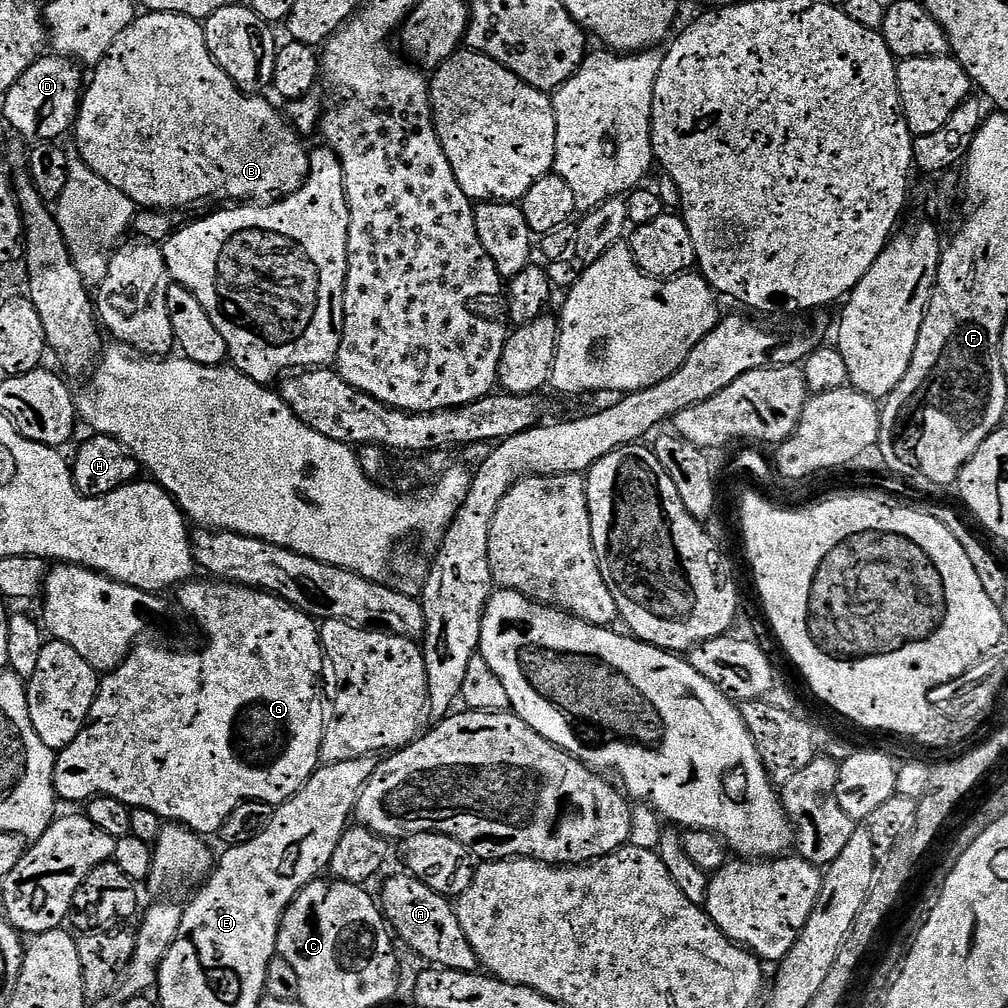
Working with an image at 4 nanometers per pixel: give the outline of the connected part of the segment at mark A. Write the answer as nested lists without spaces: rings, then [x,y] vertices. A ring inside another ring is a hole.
[[[403,874],[392,876],[380,888],[378,903],[388,921],[391,931],[398,937],[399,943],[417,952],[429,965],[438,968],[453,968],[459,972],[475,972],[478,961],[466,934],[456,917],[456,909],[449,897],[438,894],[426,886],[417,876]]]

